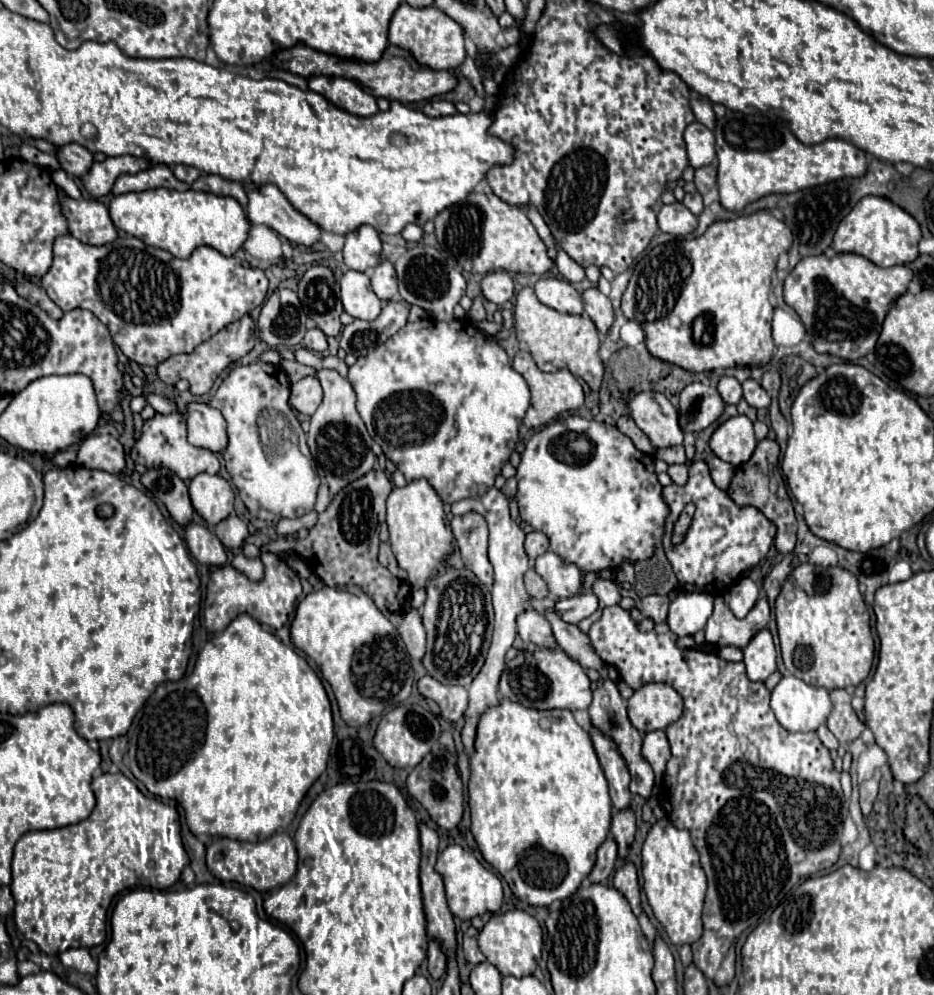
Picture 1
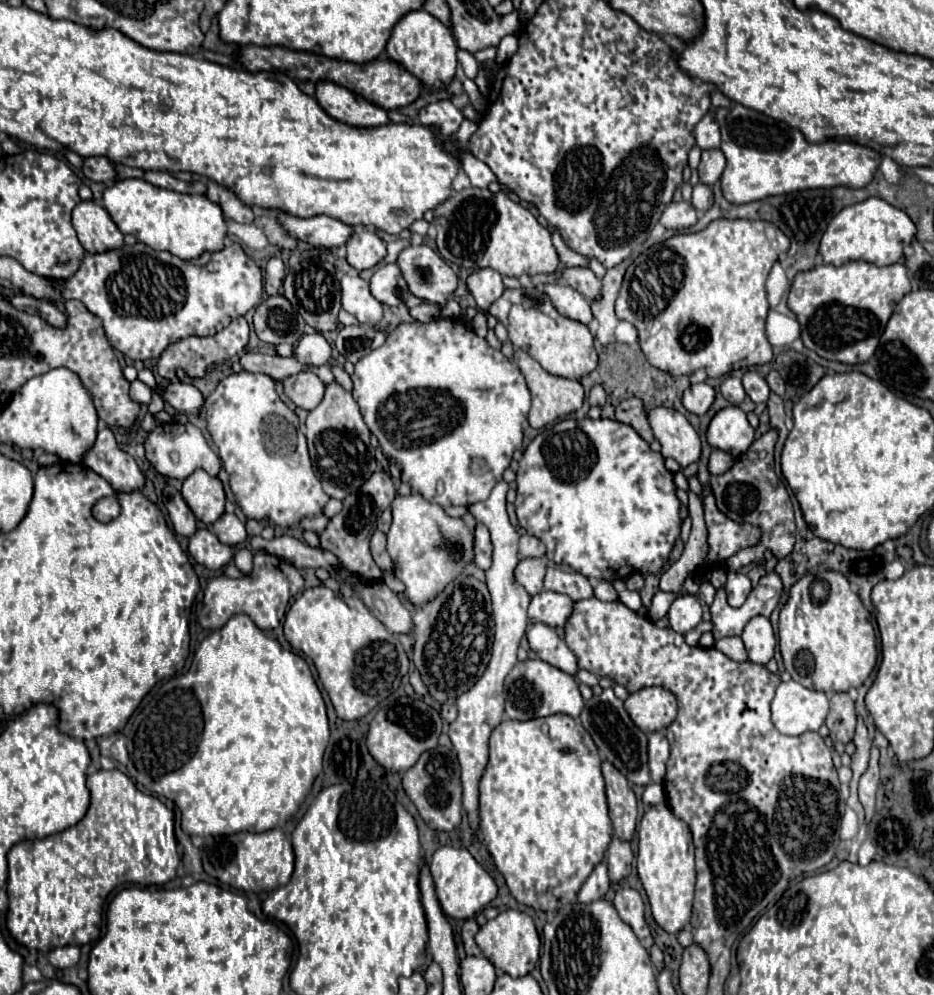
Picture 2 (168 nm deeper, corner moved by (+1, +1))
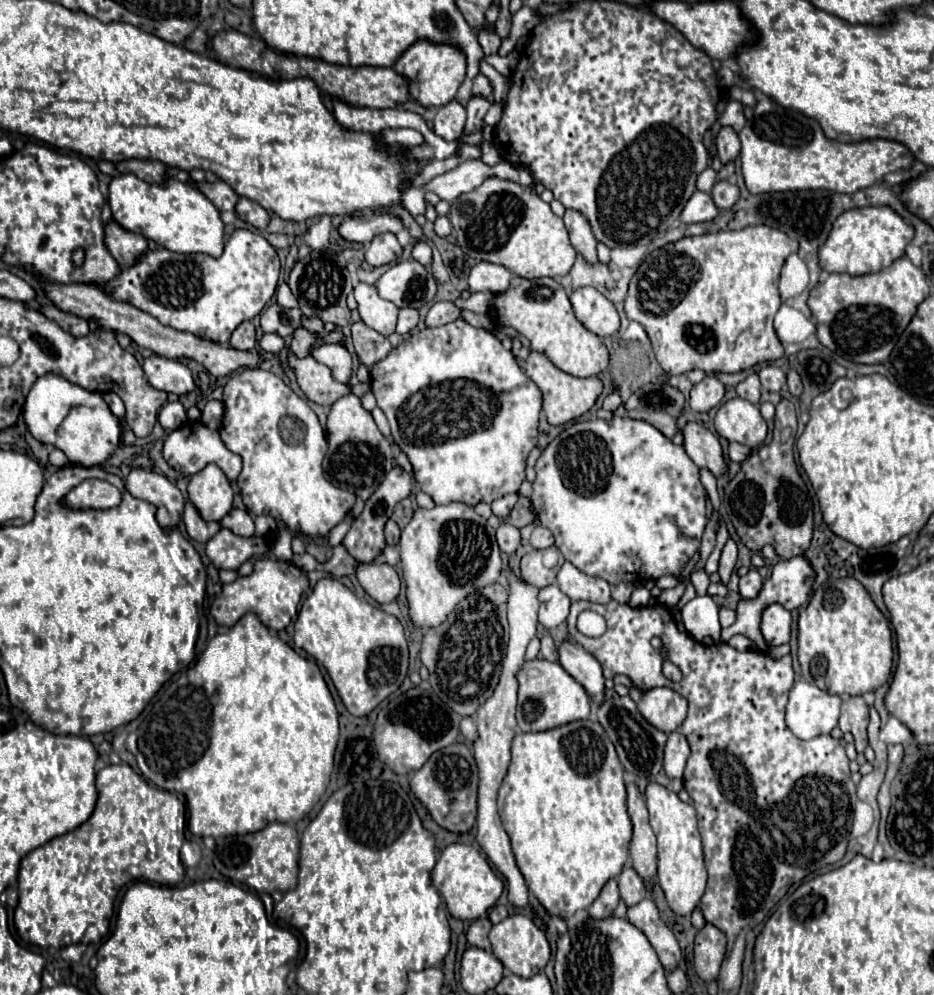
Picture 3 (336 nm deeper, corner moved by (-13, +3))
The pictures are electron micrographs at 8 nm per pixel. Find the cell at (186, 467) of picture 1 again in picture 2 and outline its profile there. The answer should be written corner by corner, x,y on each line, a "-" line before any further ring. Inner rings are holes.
157,424
157,428
145,440
145,454
151,466
169,478
185,480
197,468
203,468
211,476
217,476
221,470
221,458
209,448
201,430
193,424

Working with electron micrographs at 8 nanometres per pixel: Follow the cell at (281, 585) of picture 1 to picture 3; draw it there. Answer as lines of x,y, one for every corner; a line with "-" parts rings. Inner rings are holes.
263,558
255,562
255,570
249,576
241,576
223,586
221,596
211,605
211,614
219,626
233,626
243,614
253,612
273,632
283,630
291,622
291,612
298,612
299,600
309,588
309,578
291,562

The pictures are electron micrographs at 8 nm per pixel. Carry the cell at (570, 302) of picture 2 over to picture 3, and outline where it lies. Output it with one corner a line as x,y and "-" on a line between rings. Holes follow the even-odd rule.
583,286
569,294
577,320
597,336
605,338
619,330
619,314
615,306
595,288

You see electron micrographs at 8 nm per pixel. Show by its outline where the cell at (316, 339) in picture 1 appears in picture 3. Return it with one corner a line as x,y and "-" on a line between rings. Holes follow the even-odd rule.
321,344
313,348
313,358
331,368
333,378
347,384
351,376
351,354
345,346
339,344

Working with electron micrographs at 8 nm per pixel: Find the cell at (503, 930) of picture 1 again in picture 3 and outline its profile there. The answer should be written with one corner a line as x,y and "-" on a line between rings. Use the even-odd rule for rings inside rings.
525,914
507,916
503,922
495,924
489,932
489,940
493,946
493,954
501,960
501,964
521,978
531,978
539,974
551,958
551,948
545,938
545,932
533,922
533,918

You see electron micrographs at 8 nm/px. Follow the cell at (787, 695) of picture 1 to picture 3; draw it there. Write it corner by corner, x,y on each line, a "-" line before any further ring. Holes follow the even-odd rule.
797,680
789,692
785,722
797,738
811,740
819,734
829,734
837,726
839,706
839,696
823,692
805,680

